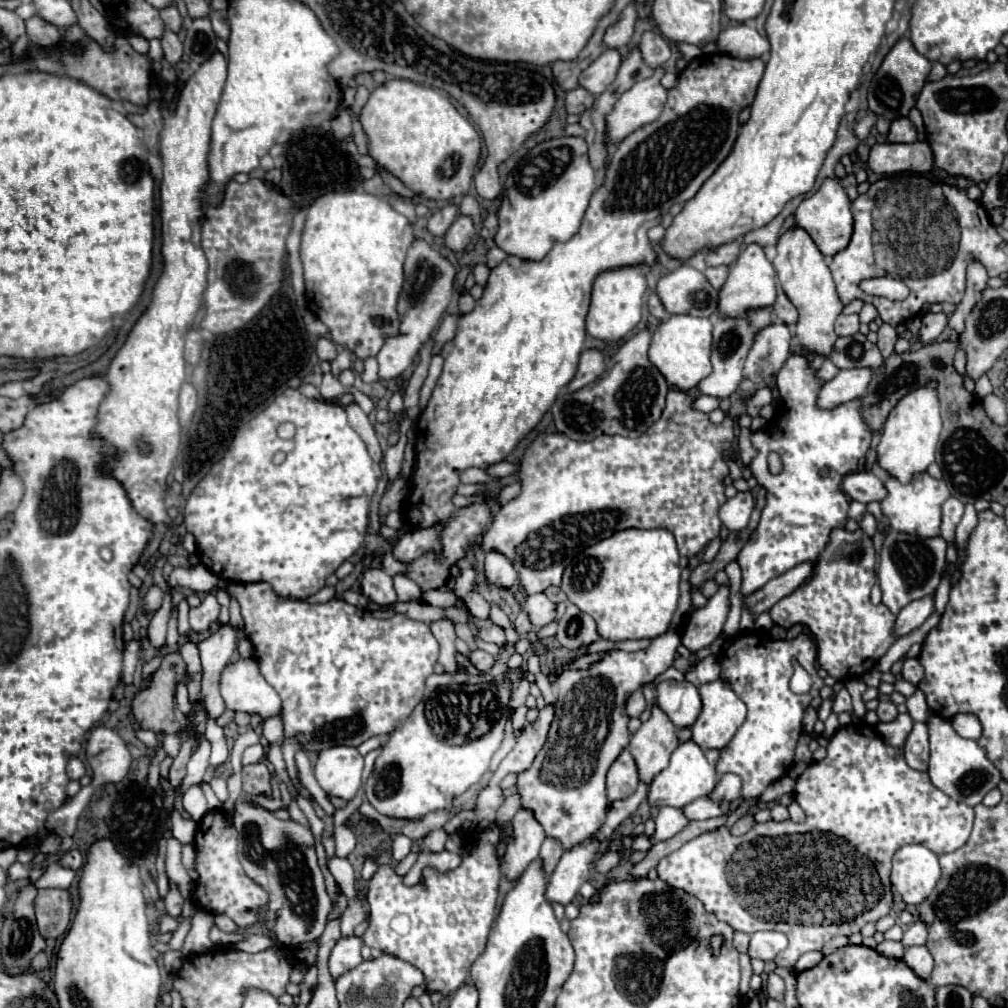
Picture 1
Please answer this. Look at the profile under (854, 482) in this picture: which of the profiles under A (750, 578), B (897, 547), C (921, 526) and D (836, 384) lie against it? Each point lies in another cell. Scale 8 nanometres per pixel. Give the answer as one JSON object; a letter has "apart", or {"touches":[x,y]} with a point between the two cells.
{"A":{"touches":[842,487]},"B":"apart","C":{"touches":[884,488]},"D":"apart"}

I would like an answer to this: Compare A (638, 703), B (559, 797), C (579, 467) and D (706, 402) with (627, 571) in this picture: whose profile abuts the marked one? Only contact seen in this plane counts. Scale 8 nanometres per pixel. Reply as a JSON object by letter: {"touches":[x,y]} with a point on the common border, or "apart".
{"A":"apart","B":{"touches":[659,634]},"C":{"touches":[646,529]},"D":"apart"}

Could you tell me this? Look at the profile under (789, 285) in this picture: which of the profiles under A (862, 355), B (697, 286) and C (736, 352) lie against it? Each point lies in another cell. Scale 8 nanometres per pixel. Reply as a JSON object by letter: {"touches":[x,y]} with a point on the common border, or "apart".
{"A":{"touches":[832,348]},"B":"apart","C":"apart"}

